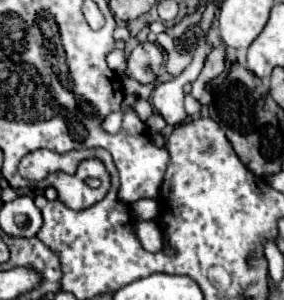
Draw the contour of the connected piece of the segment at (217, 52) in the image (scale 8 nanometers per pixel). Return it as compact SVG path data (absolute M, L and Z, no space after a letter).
M220 46L212 48L212 52L206 56L204 68L202 68L200 76L196 78L196 82L192 84L192 94L194 94L196 98L200 98L200 94L202 94L204 86L206 86L210 80L218 78L218 76L220 76L220 74L226 70L224 58L226 58L226 50L224 50L224 48L220 48Z

